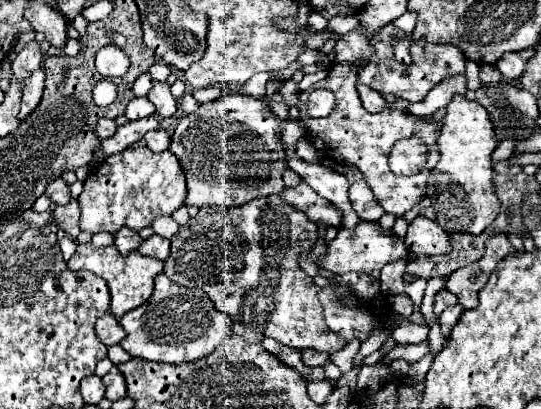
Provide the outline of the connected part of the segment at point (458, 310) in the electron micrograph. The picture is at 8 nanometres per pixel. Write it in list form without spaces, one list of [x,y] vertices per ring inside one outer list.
[[[460,304],[450,306],[450,308],[446,308],[446,310],[442,312],[442,316],[440,316],[440,326],[442,326],[442,334],[444,334],[444,336],[450,336],[452,328],[454,328],[454,324],[458,322],[458,318],[460,318],[462,312],[464,312],[464,308],[462,308]]]

